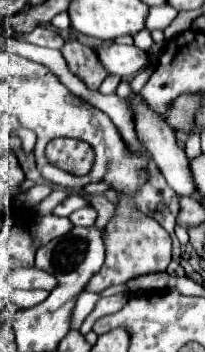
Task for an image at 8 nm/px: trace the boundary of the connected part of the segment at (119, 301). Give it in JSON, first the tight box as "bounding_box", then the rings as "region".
{"bounding_box":[80,293,126,335],"region":[[[118,293],[118,295],[112,295],[112,297],[102,297],[98,303],[96,303],[96,307],[94,307],[94,311],[84,319],[84,323],[82,323],[82,327],[80,327],[80,331],[82,331],[82,335],[86,335],[90,329],[92,329],[92,325],[94,325],[94,321],[98,319],[98,317],[102,317],[102,315],[110,315],[110,313],[114,313],[114,311],[120,311],[124,305],[126,305],[126,293]]]}

